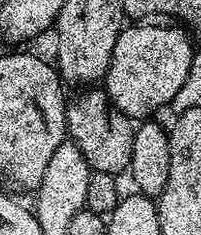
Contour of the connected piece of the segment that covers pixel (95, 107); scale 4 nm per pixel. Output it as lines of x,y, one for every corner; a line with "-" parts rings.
88,89
85,95
67,104
70,139
78,145
92,171
119,176
127,172
130,153
134,153
134,123
128,116
109,106
107,94
100,89

